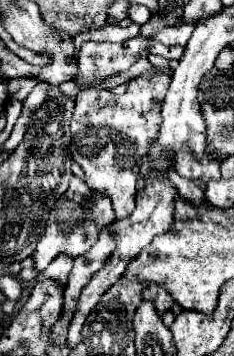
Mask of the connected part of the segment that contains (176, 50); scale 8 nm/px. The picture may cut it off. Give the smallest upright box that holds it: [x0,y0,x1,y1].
[75,37,183,91]

